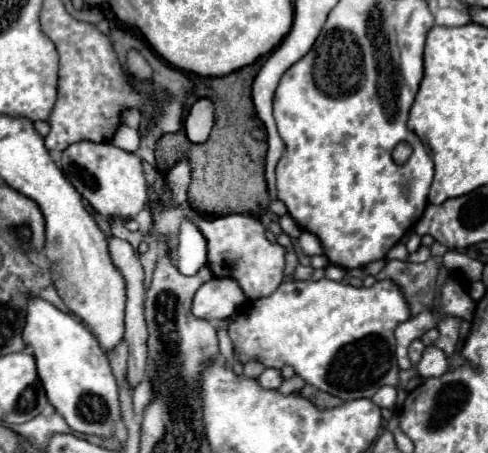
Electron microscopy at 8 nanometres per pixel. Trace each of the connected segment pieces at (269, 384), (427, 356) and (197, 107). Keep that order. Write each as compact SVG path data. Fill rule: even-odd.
M267 368L261 376L259 376L259 382L263 388L279 388L283 384L283 376L281 376L281 370L277 368Z
M427 346L423 352L423 358L419 360L419 364L415 368L417 368L419 376L423 376L423 378L443 376L449 368L449 358L437 346Z
M207 98L199 99L189 110L184 120L188 139L195 144L203 144L213 128L213 104Z

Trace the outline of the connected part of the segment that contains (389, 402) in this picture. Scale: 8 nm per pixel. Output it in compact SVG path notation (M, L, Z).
M385 386L385 388L379 388L373 398L371 398L379 408L389 408L393 410L395 408L395 400L397 400L397 390L393 386Z

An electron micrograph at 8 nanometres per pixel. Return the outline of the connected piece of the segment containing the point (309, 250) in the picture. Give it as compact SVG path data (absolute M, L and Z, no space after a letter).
M302 231L300 237L297 240L300 250L307 256L321 255L323 249L319 239L310 232Z

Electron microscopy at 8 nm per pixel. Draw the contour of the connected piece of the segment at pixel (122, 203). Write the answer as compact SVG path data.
M77 142L61 152L59 166L67 174L67 180L77 188L77 192L91 204L91 208L105 218L131 220L147 206L149 196L143 164L131 152L125 152L109 142Z

